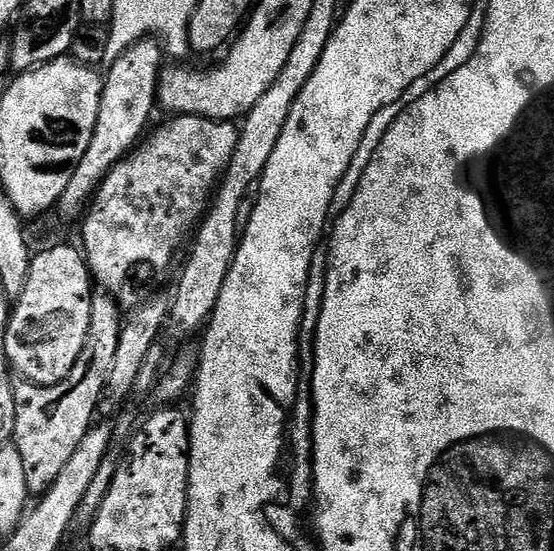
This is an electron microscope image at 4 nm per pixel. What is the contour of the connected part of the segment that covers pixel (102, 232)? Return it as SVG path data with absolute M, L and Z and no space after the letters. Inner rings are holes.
M187 115L177 116L169 125L154 129L128 156L116 164L110 175L106 175L82 221L82 252L93 282L117 305L128 311L147 301L167 279L180 244L184 240L185 244L193 230L199 226L218 188L218 182L234 155L240 134L233 122Z

